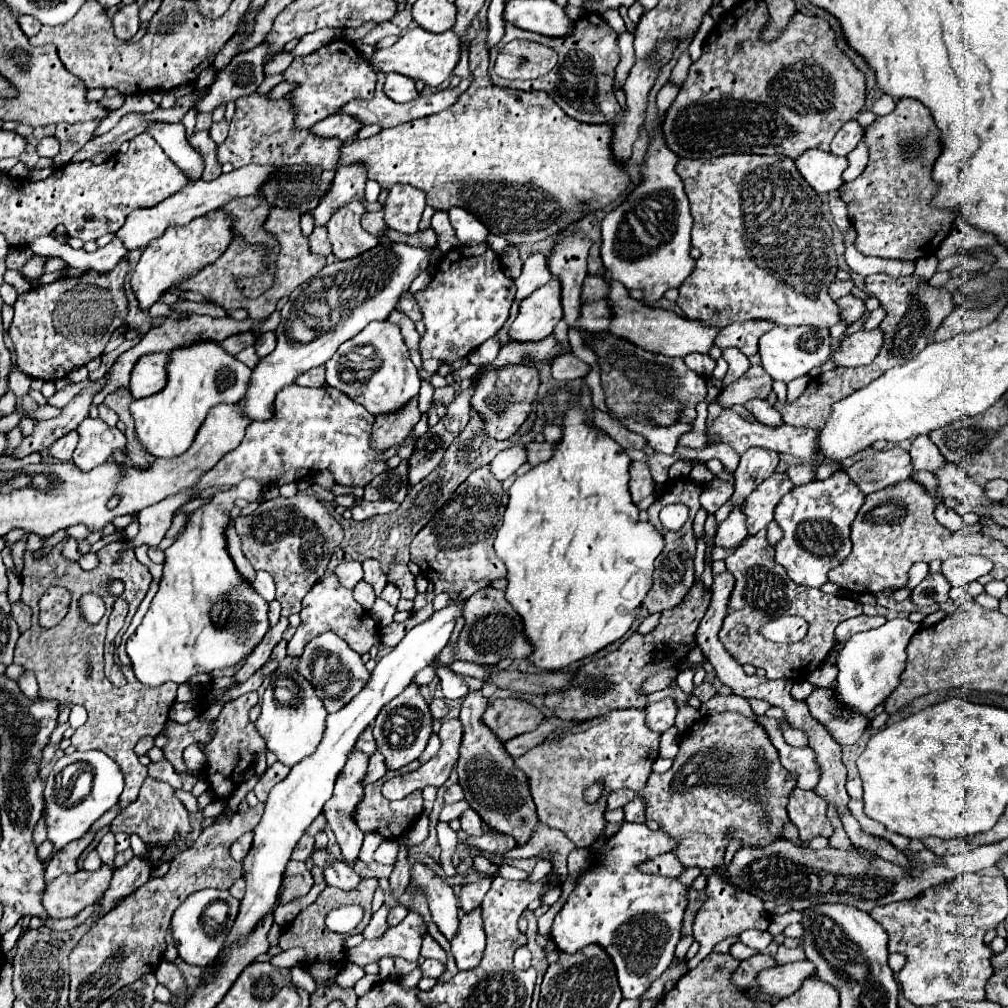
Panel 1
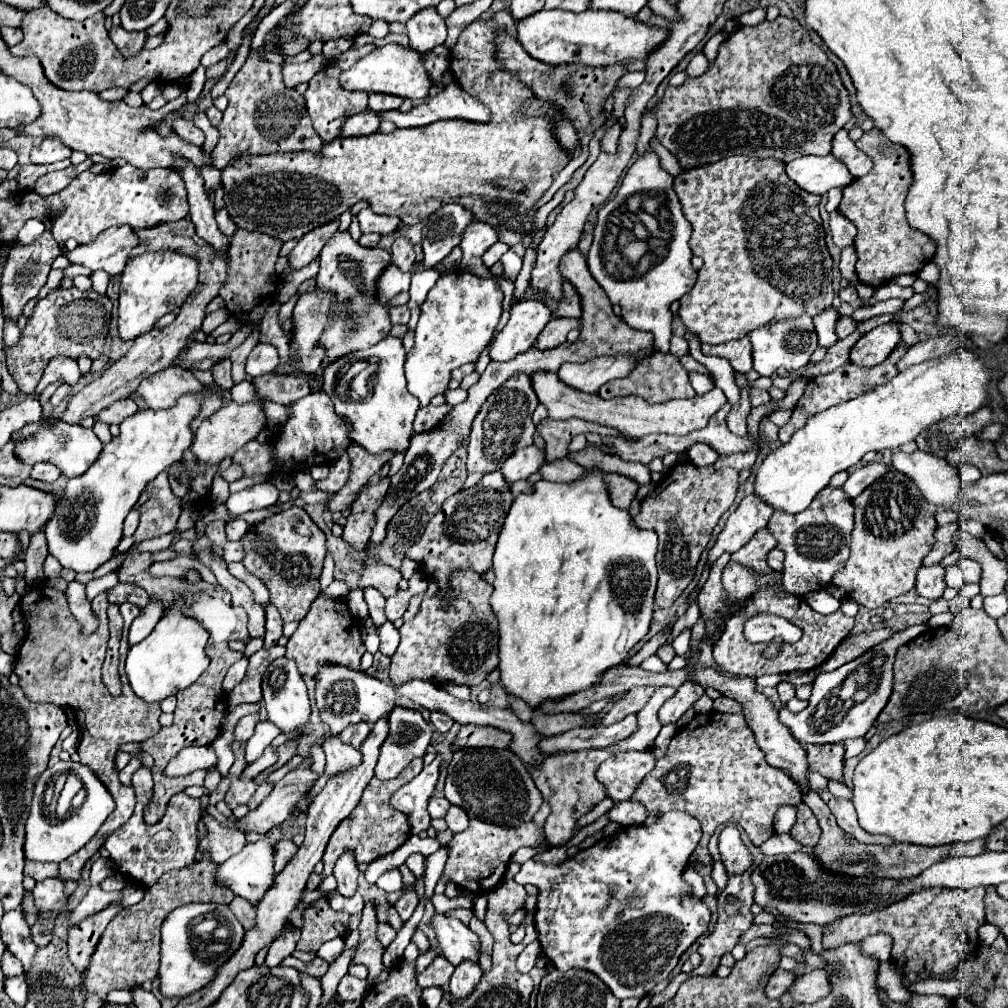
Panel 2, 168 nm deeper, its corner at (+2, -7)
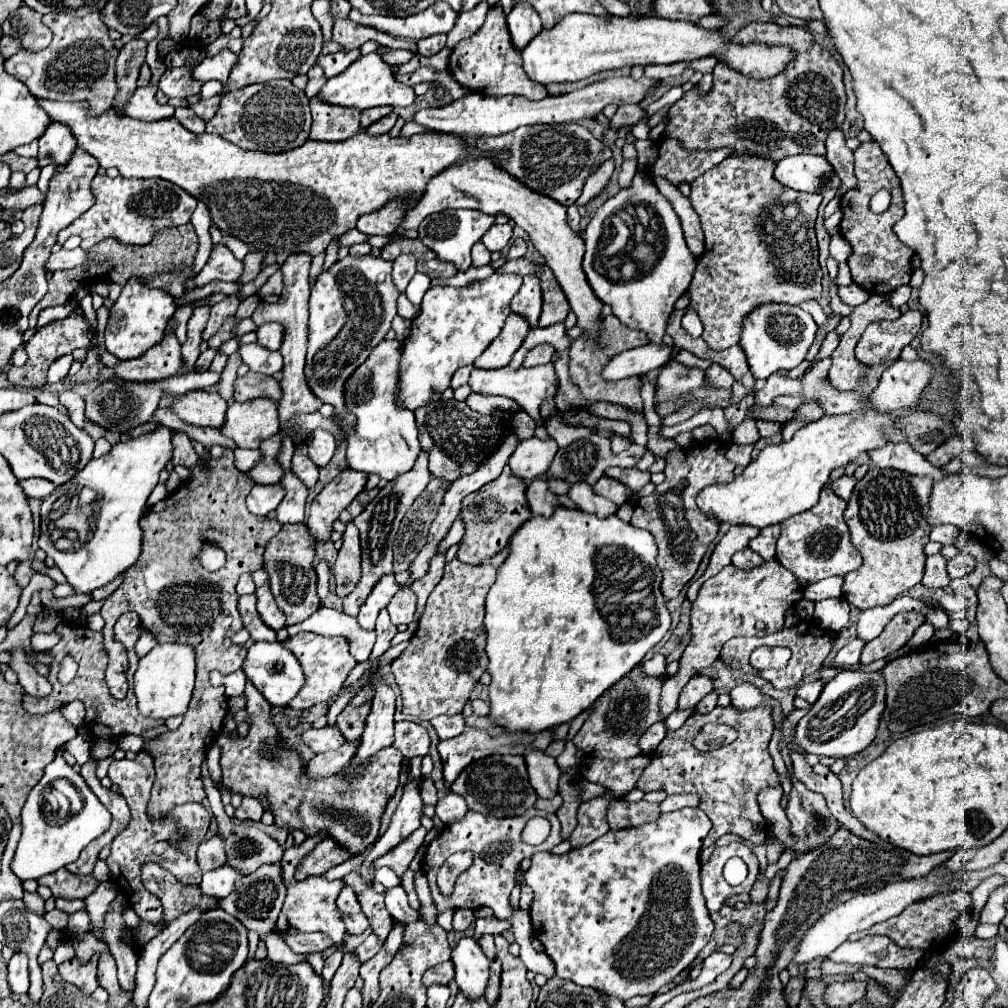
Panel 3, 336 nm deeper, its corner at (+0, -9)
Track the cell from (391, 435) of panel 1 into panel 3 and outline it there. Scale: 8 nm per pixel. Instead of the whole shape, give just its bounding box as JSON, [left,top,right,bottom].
[307,470,367,544]

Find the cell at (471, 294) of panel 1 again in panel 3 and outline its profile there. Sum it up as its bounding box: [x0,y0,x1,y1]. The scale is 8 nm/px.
[399,274,521,410]

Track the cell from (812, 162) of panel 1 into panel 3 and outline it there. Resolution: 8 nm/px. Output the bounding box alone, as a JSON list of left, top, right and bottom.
[775,156,839,192]

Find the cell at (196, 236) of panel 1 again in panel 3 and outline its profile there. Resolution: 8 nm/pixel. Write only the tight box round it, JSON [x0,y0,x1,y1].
[105,280,177,360]

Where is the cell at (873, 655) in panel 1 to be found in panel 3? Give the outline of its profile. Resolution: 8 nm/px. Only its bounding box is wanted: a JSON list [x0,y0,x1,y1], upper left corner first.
[797,670,885,758]

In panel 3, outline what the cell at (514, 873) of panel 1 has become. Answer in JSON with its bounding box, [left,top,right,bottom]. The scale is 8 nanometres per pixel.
[525,808,713,1000]

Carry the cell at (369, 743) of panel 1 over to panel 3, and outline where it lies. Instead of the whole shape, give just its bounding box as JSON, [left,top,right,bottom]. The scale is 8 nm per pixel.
[337,702,371,740]

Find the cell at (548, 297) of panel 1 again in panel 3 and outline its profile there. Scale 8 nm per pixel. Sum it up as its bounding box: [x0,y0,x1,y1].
[473,314,529,370]

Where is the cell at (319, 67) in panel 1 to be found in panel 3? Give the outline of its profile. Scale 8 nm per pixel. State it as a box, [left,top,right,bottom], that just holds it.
[309,96,361,142]

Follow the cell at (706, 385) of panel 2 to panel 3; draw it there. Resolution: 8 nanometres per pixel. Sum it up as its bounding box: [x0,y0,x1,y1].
[583,176,697,342]

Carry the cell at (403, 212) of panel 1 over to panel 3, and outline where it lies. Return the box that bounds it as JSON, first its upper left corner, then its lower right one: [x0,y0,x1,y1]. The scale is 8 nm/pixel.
[393,254,415,292]

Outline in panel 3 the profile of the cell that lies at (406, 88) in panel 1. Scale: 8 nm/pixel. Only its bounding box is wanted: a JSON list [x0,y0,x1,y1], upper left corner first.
[361,106,393,130]

